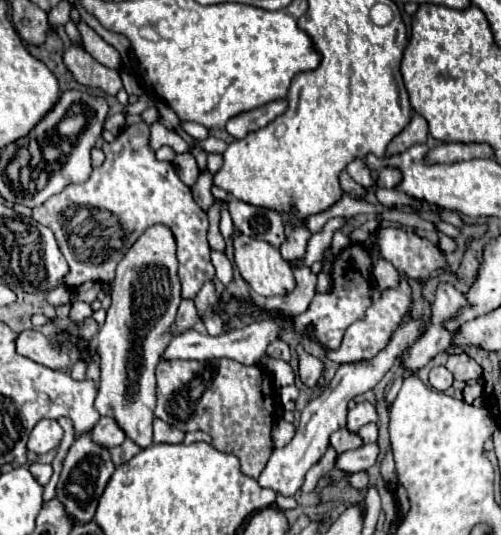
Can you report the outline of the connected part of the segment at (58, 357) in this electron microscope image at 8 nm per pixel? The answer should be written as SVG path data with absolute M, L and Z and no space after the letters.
M26 329L20 331L16 337L16 351L22 357L28 357L36 363L42 363L46 367L52 369L60 369L60 367L68 367L70 357L64 351L58 351L56 345L52 345L50 339L46 339L42 333Z

